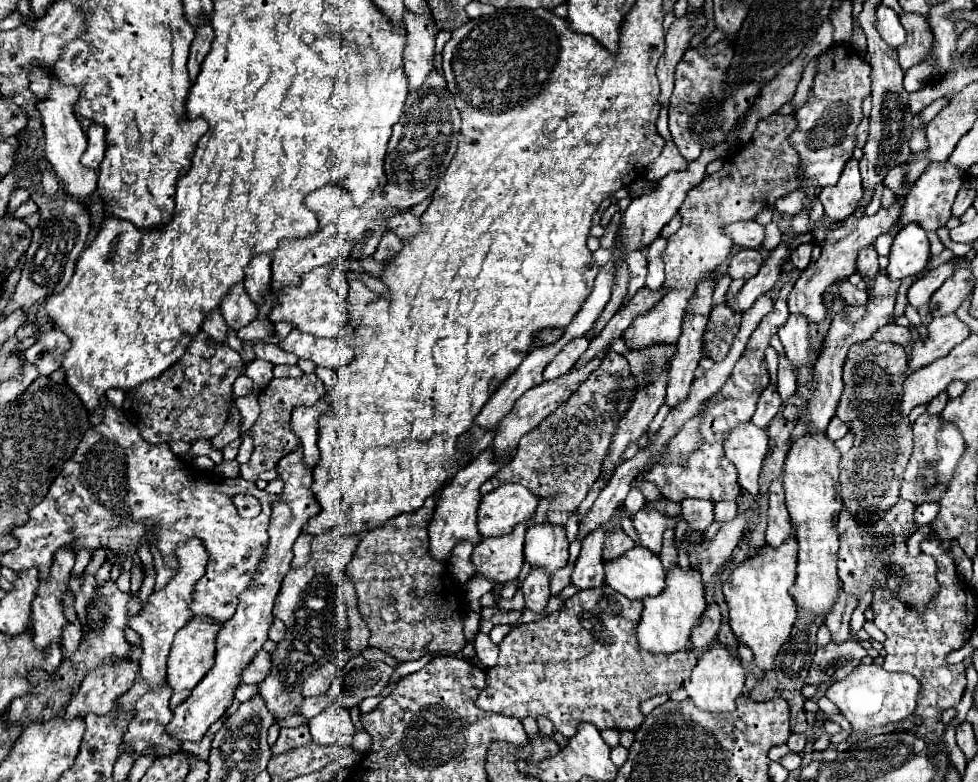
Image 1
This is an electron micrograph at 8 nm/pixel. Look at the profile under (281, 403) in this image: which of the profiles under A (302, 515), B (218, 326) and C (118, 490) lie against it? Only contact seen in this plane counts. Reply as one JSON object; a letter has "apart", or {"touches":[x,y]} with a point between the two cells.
{"A":{"touches":[282,458]},"B":"apart","C":{"touches":[246,480]}}

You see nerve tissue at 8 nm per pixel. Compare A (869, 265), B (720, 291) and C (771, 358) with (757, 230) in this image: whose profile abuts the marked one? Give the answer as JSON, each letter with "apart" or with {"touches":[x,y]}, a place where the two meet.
{"A":"apart","B":"apart","C":"apart"}

